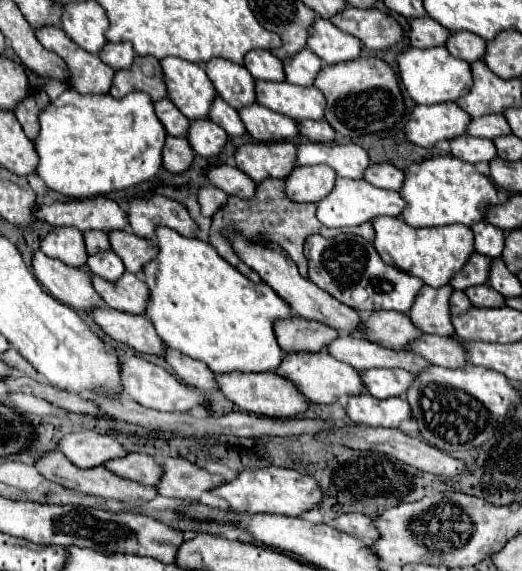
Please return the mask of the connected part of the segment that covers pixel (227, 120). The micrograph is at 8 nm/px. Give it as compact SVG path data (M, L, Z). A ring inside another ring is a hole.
M220 96L214 100L214 106L210 110L210 120L216 122L218 126L222 126L228 132L228 136L244 136L246 134L240 114L232 106L228 106Z

